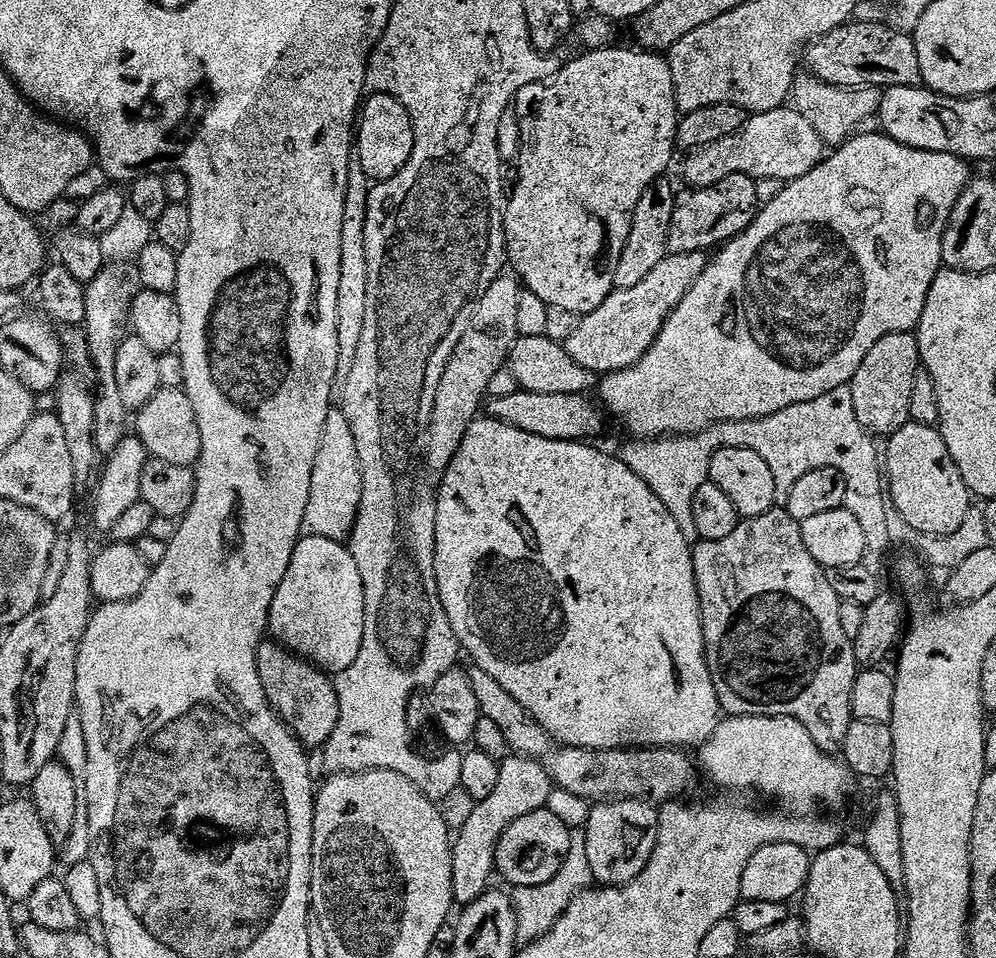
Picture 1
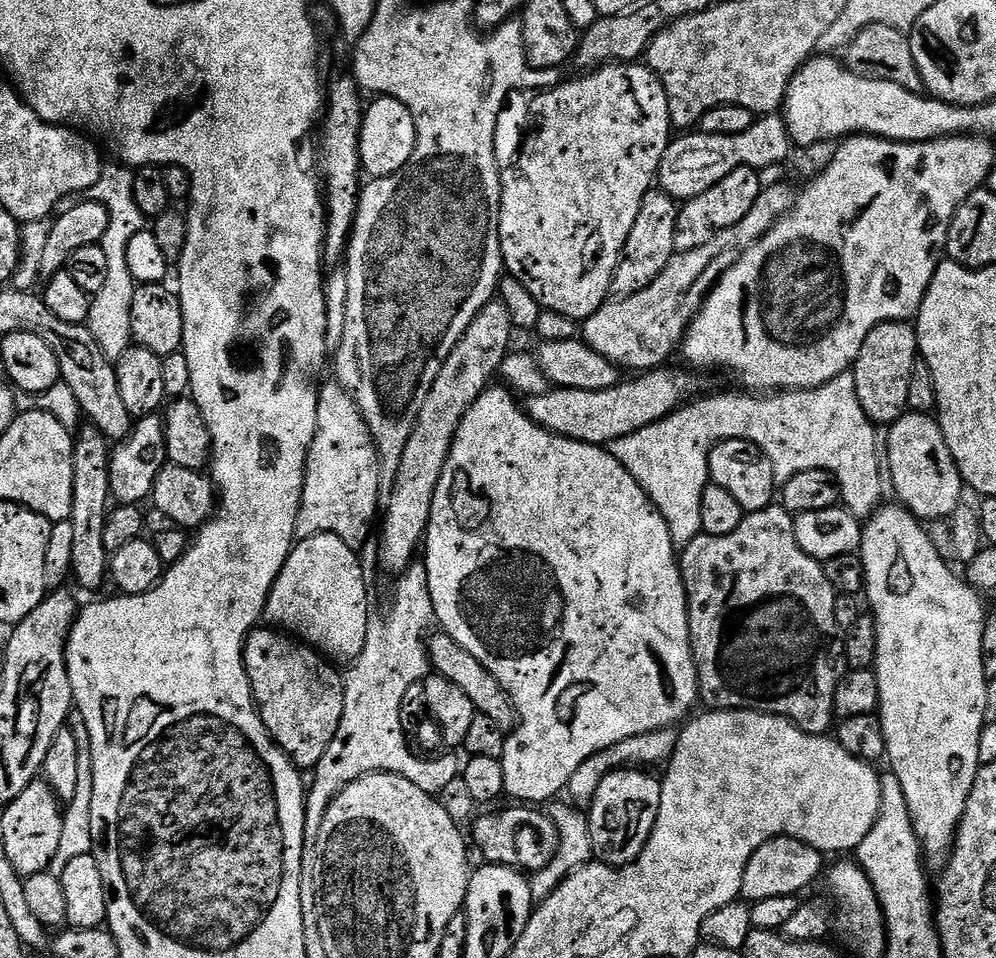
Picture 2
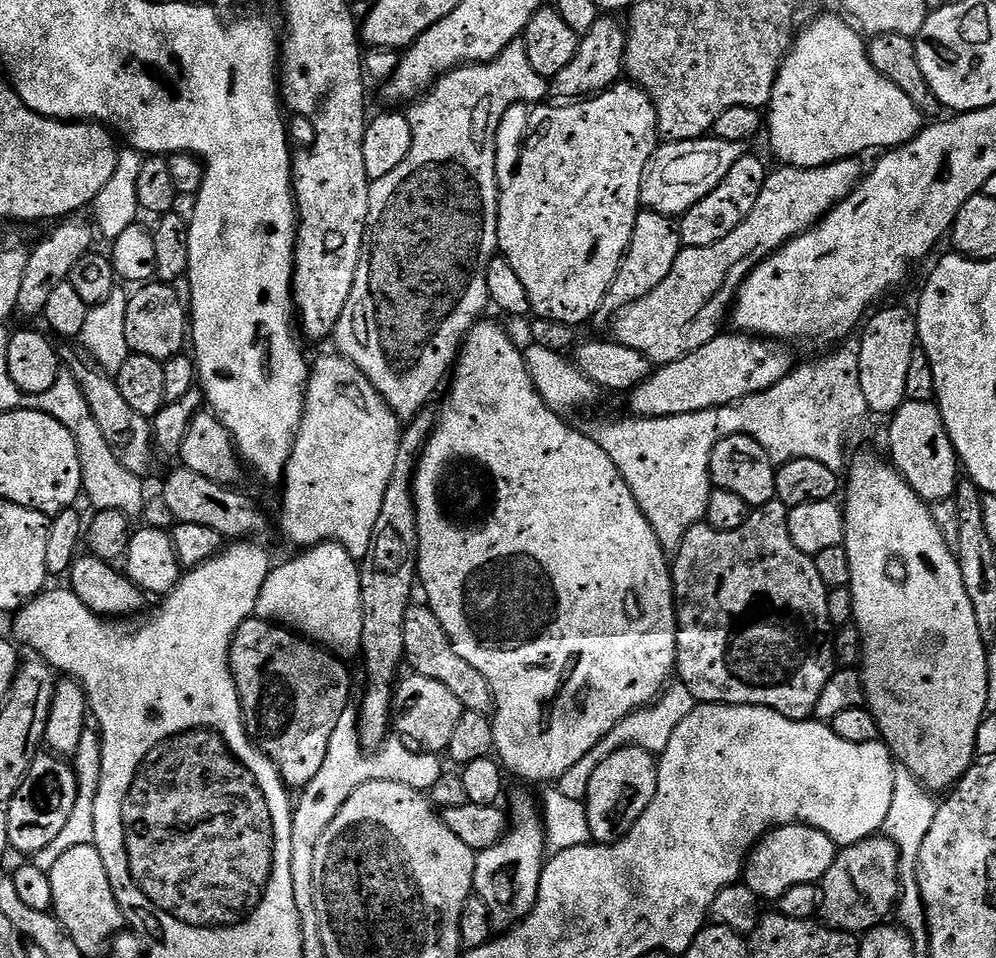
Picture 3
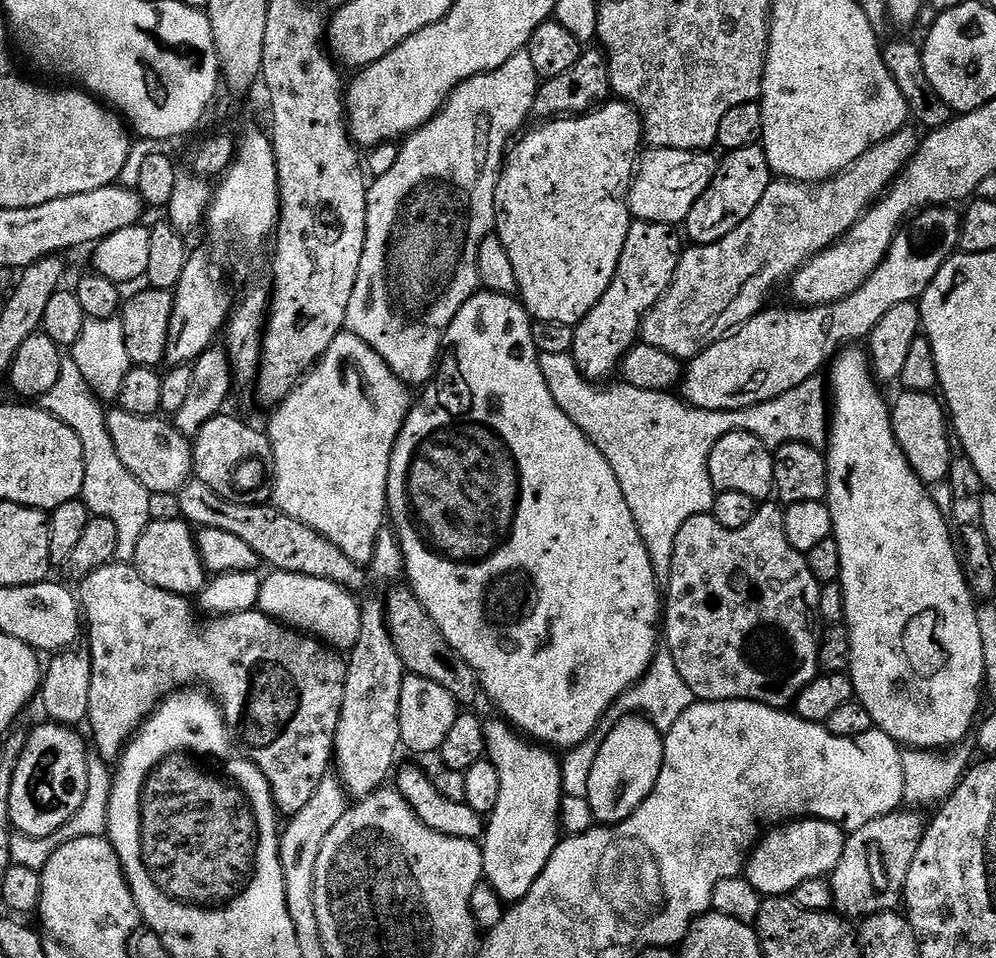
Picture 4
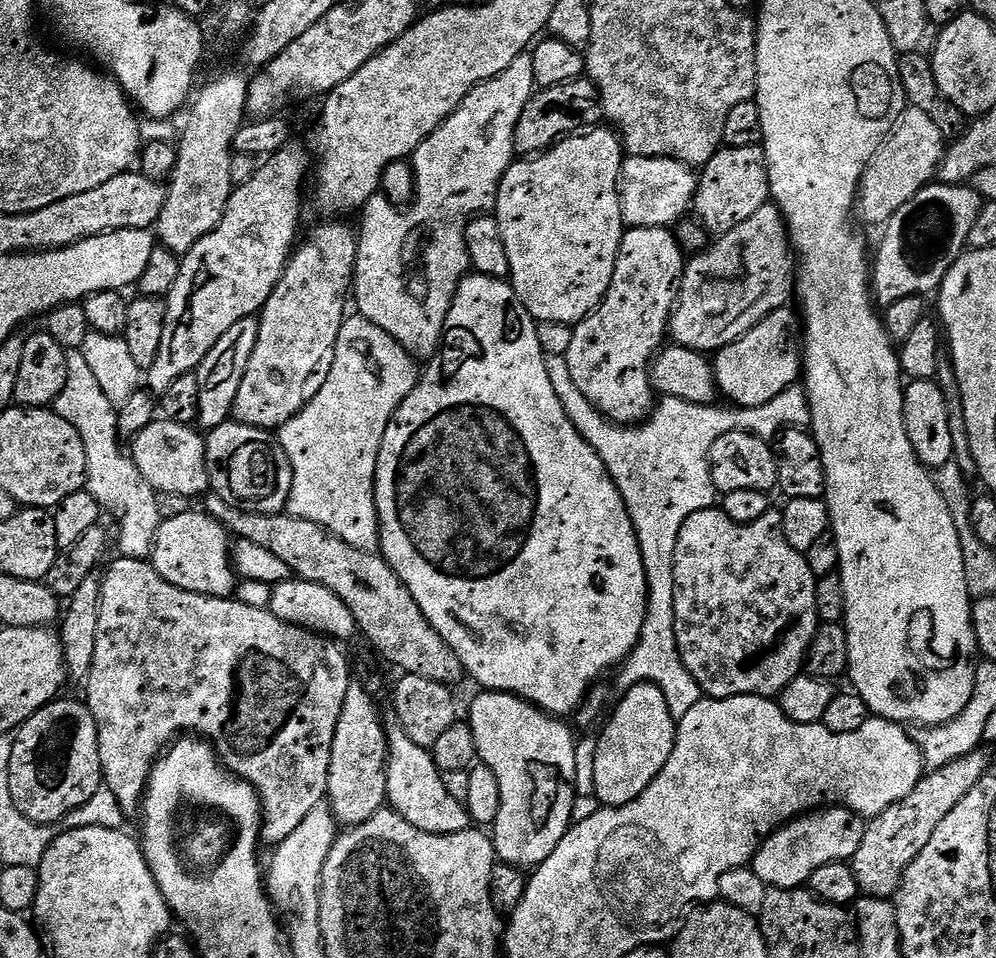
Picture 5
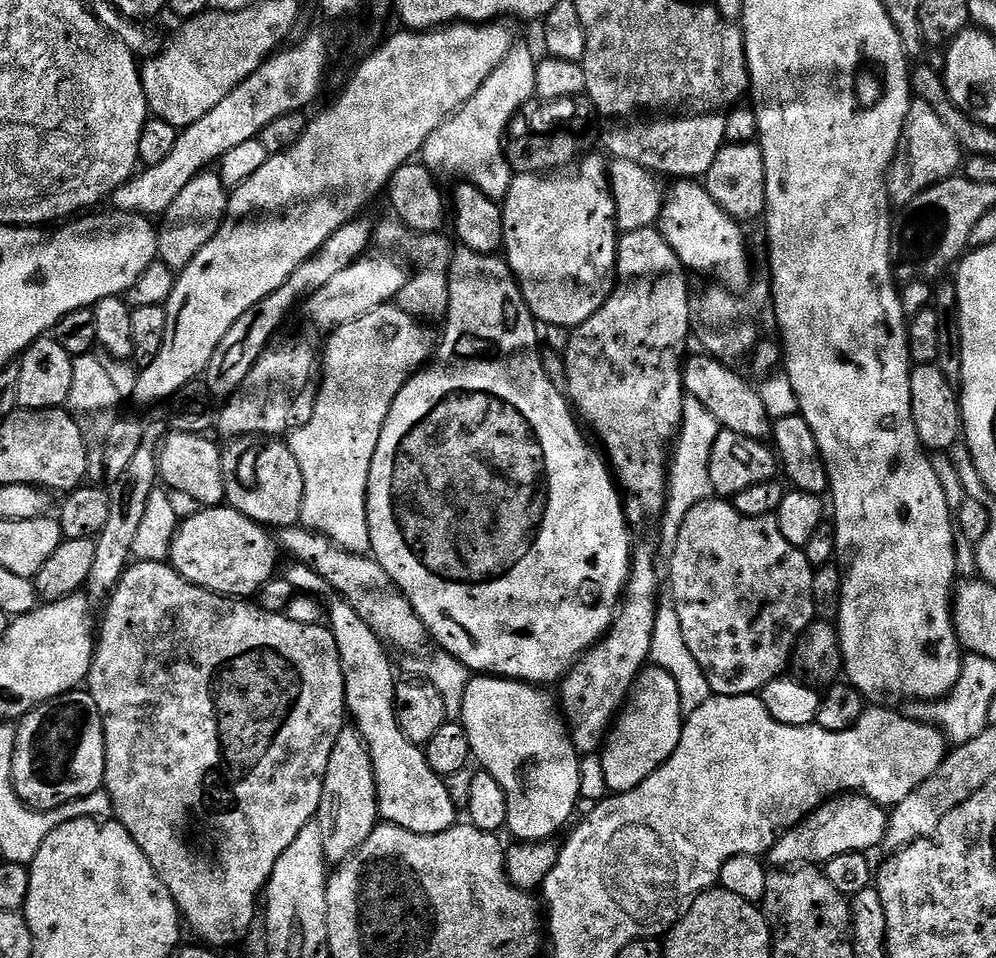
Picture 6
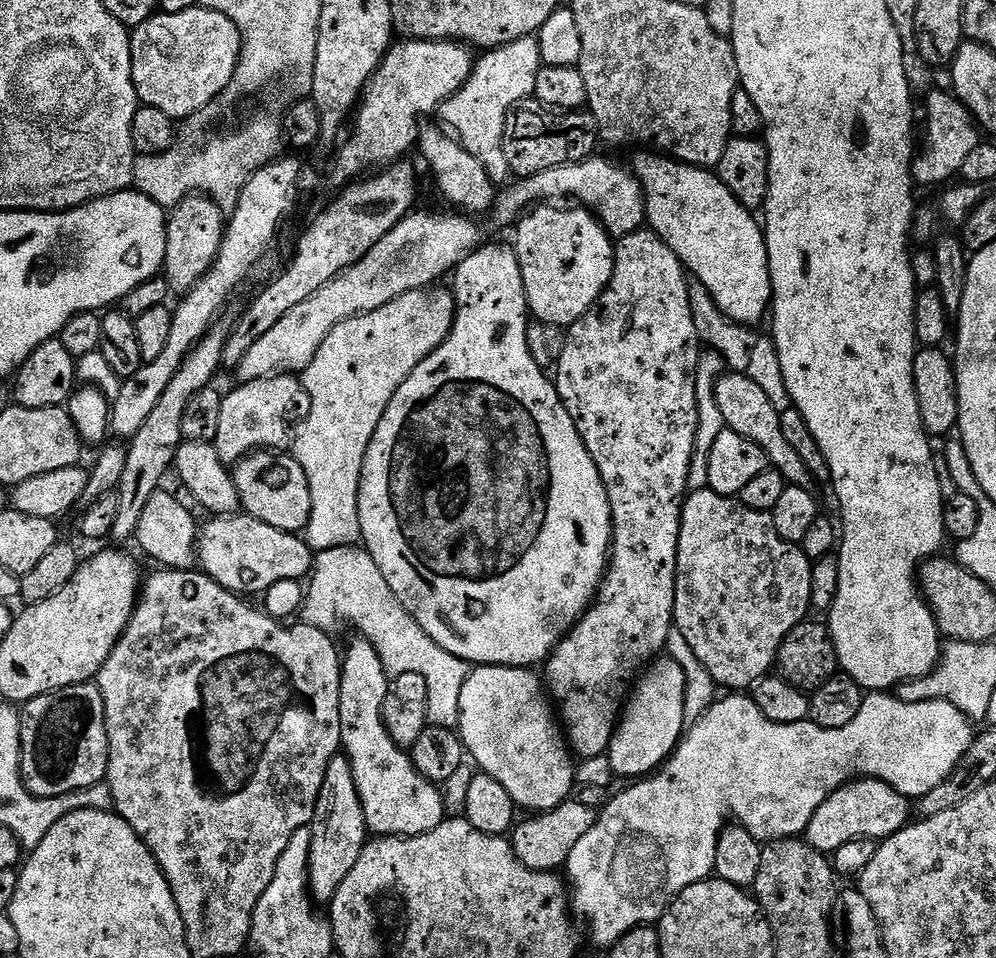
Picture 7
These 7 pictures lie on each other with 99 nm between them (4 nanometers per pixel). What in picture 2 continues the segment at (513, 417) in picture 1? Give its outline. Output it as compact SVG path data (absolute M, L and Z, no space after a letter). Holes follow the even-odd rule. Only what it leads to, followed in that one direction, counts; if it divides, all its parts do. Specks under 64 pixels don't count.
M661 366L633 375L633 380L621 379L620 383L606 390L553 387L541 396L527 397L526 411L535 424L562 438L608 446L613 440L626 438L671 416L685 401L695 397L696 380L691 376L693 373L688 372L675 372L672 366Z

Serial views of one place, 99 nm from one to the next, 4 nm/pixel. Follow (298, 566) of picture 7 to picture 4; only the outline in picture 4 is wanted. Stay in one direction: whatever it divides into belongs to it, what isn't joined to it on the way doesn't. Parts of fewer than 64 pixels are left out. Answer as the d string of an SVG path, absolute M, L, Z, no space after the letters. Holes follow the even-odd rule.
M181 518L172 521L153 520L146 526L136 551L135 566L153 588L170 590L179 596L195 597L206 587L206 569L200 557L193 525Z

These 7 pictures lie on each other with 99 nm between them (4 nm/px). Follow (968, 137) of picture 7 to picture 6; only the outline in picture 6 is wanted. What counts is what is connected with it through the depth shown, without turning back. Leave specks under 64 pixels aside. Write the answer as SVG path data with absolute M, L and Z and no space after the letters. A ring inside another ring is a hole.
M919 98L913 99L908 121L904 124L902 144L906 152L908 148L908 176L904 176L900 166L893 167L888 178L888 194L892 197L893 205L906 205L920 192L925 192L930 186L948 180L961 171L962 149L960 142L950 132L946 122L938 116L934 106L930 106L930 102Z

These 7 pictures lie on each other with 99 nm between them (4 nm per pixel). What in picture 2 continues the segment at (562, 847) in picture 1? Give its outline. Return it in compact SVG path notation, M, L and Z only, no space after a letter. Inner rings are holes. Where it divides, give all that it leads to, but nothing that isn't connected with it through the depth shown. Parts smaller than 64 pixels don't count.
M508 806L505 812L492 812L496 810L488 810L483 814L477 815L471 821L472 836L470 832L470 840L478 851L484 855L483 859L490 864L505 864L511 868L518 868L525 873L540 872L550 862L550 858L556 853L558 846L558 832L554 830L554 824L550 822L550 818L543 811L537 810L532 806Z

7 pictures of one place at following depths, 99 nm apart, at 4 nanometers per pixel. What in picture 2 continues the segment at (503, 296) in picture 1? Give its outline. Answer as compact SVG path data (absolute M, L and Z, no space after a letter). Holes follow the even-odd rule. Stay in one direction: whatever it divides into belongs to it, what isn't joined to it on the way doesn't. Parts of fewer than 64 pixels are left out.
M494 298L476 315L474 322L466 326L466 334L462 334L458 346L454 346L442 370L438 370L438 378L434 378L434 386L430 386L430 394L426 394L426 402L422 402L414 434L410 434L410 442L406 442L406 450L402 450L398 474L390 485L389 492L392 493L389 496L387 493L386 507L378 524L380 549L376 556L380 559L381 570L391 578L399 578L421 551L424 536L428 533L434 490L438 490L438 478L442 478L458 426L466 410L470 410L470 406L497 379L504 357L510 351L508 343L512 335L510 314L506 314L504 303Z

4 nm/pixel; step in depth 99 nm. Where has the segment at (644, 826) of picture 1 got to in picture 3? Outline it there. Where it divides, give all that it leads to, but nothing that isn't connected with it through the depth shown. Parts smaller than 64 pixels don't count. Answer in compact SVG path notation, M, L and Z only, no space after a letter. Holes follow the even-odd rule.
M620 748L598 766L590 780L586 799L592 840L598 844L616 844L635 826L656 793L658 760L645 748Z

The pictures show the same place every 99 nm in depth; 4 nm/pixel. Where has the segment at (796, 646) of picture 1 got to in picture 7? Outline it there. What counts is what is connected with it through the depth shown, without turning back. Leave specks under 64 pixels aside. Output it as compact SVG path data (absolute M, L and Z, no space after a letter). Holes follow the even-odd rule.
M710 487L687 493L680 509L674 628L690 642L690 650L706 666L717 686L748 690L773 671L786 634L801 624L812 608L812 565L801 545L786 542L774 530L771 512L750 510L739 499L718 494Z

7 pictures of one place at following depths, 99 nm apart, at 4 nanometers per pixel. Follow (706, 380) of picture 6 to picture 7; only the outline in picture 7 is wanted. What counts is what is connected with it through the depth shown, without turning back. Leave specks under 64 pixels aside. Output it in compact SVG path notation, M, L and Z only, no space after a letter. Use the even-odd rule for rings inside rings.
M725 371L716 382L716 397L718 410L722 410L724 427L734 430L734 434L742 434L742 438L750 438L750 442L757 444L768 455L769 465L779 470L789 485L808 488L813 483L806 462L798 458L798 450L794 450L794 446L786 442L786 434L782 434L781 409L776 408L771 394L752 377L752 374Z

